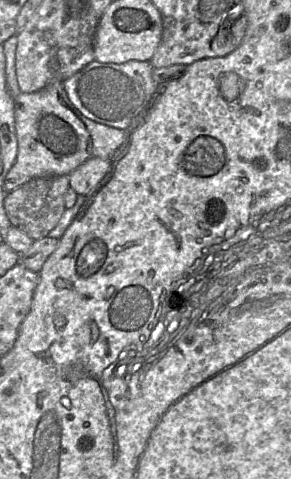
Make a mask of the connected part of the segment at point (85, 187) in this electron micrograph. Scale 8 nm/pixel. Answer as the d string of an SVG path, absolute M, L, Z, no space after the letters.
M92 157L69 174L70 187L86 196L111 169L111 159Z

